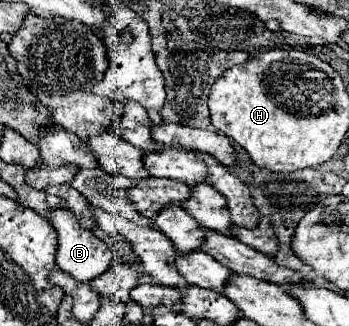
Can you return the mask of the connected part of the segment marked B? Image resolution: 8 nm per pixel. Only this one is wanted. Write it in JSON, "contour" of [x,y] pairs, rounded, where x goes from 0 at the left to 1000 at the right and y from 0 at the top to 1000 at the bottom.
{"contour":[[[183,635],[172,641],[149,641],[132,653],[132,672],[149,684],[149,696],[166,709],[166,776],[160,776],[160,813],[189,831],[195,844],[206,844],[212,856],[229,862],[264,862],[269,850],[281,850],[287,837],[298,837],[338,788],[327,770],[315,770],[304,758],[304,745],[275,727],[264,709],[252,709],[246,696],[235,696],[223,684],[223,672]]]}

